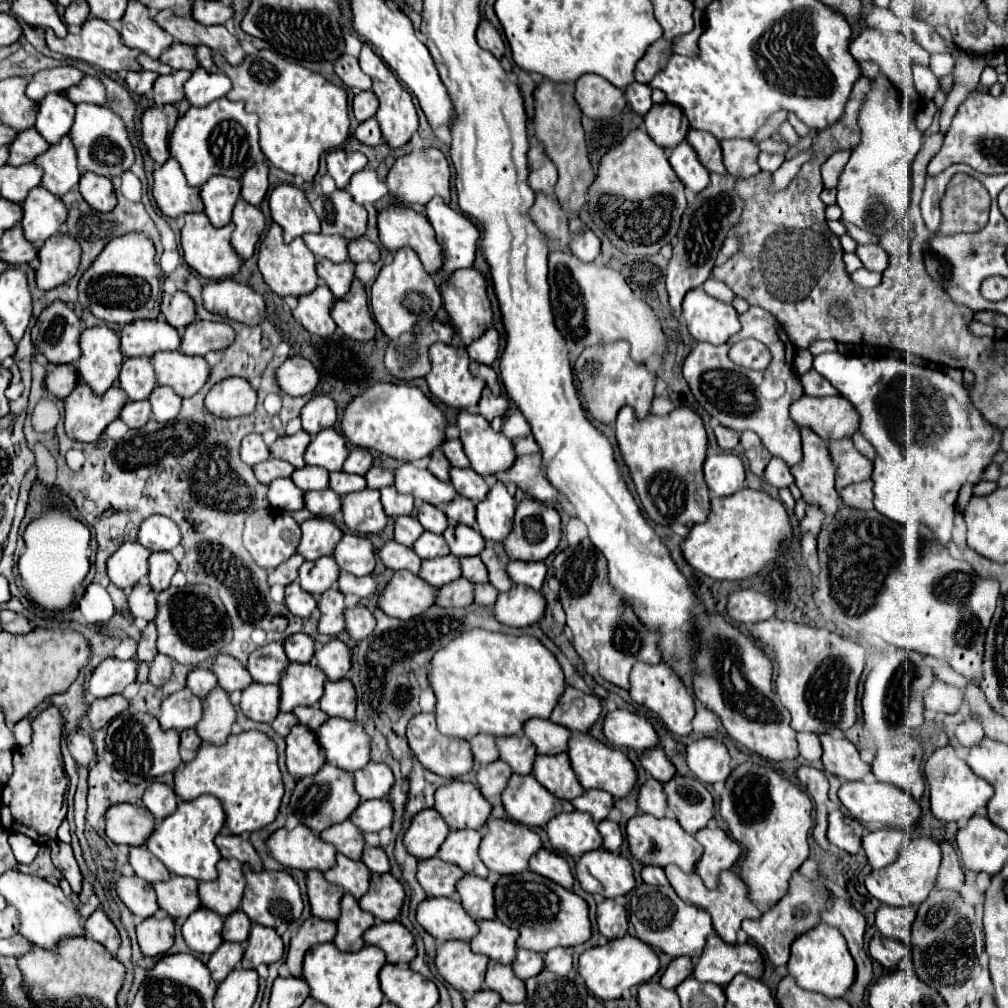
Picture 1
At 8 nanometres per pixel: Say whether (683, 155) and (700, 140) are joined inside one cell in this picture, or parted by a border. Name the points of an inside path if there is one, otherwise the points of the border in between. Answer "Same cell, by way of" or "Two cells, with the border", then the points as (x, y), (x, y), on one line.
Two cells, with the border (685, 140), (696, 152), (698, 161), (710, 172)

